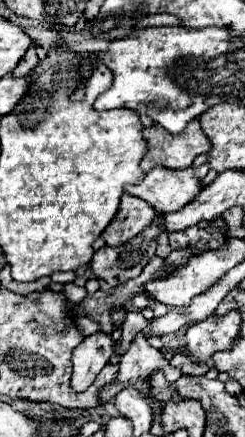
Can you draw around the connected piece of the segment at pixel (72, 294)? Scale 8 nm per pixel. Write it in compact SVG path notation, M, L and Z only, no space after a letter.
M74 283L64 285L63 292L68 300L74 304L79 304L88 295L84 287L76 286Z

